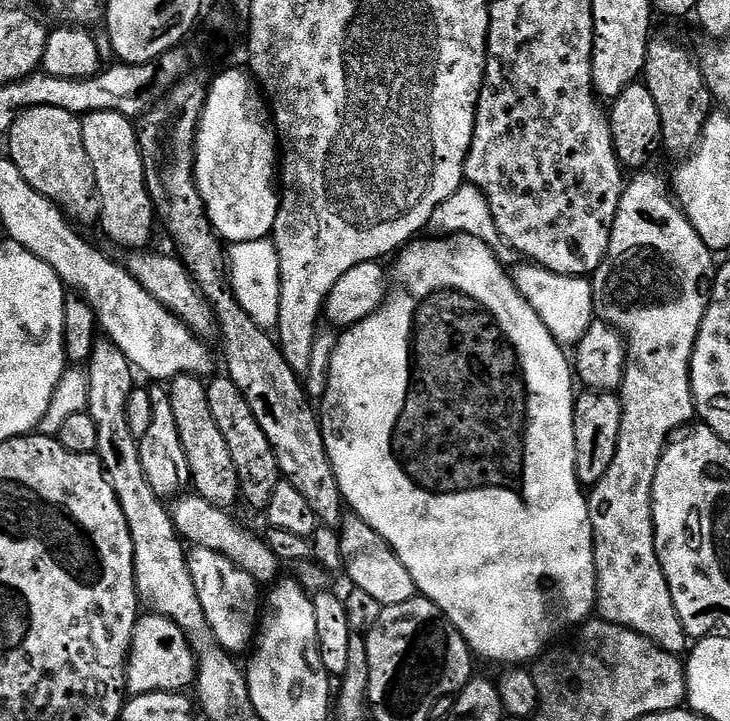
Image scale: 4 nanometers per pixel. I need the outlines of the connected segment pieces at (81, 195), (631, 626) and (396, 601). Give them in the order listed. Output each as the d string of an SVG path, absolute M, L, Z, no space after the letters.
M50 106L26 108L12 121L6 139L8 159L38 194L58 202L59 207L69 213L82 211L91 200L93 203L96 179L84 143L80 141L80 120L73 113Z
M640 170L635 173L636 176L632 181L627 181L626 187L621 191L620 205L616 208L616 217L612 220L610 231L608 233L608 249L604 251L604 260L596 271L590 277L592 285L592 310L599 319L612 324L617 328L626 341L626 359L624 362L624 381L621 382L618 389L620 398L620 433L616 450L612 454L612 460L608 463L608 469L595 481L596 485L592 488L592 496L587 497L588 517L592 523L592 553L594 554L594 563L596 564L596 606L595 611L599 619L605 620L608 624L616 624L619 628L628 628L631 632L636 632L643 636L645 641L651 642L655 647L664 649L669 654L680 654L685 651L684 643L686 637L684 627L680 624L680 619L676 617L676 611L672 605L672 599L668 593L668 583L664 581L664 575L660 569L660 564L656 560L656 545L654 543L654 533L652 531L652 510L646 510L644 503L650 499L650 485L644 481L645 474L652 474L654 465L661 452L664 451L670 437L677 430L685 427L693 419L694 409L692 406L692 391L688 382L688 357L692 355L692 343L696 340L696 332L700 328L700 322L704 317L706 307L706 288L704 284L704 275L708 272L714 260L713 253L708 251L708 247L698 238L694 226L685 218L680 210L679 204L670 192L670 184L663 180L656 172L649 170Z
M359 518L351 519L345 519L339 525L338 535L342 568L345 573L348 571L353 586L358 591L365 592L374 603L384 608L398 606L402 602L410 602L412 597L417 595L417 590L406 566L402 566L395 552L385 544L376 531L366 526L366 522L362 522Z

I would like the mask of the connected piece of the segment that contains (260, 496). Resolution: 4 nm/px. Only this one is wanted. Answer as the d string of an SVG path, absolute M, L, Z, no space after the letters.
M227 375L219 376L209 379L206 384L210 414L218 430L222 432L222 438L226 438L230 458L236 467L237 476L240 477L242 500L260 510L267 509L274 486L282 480L280 467L276 464L276 453L272 451L266 434L262 434L239 386Z

